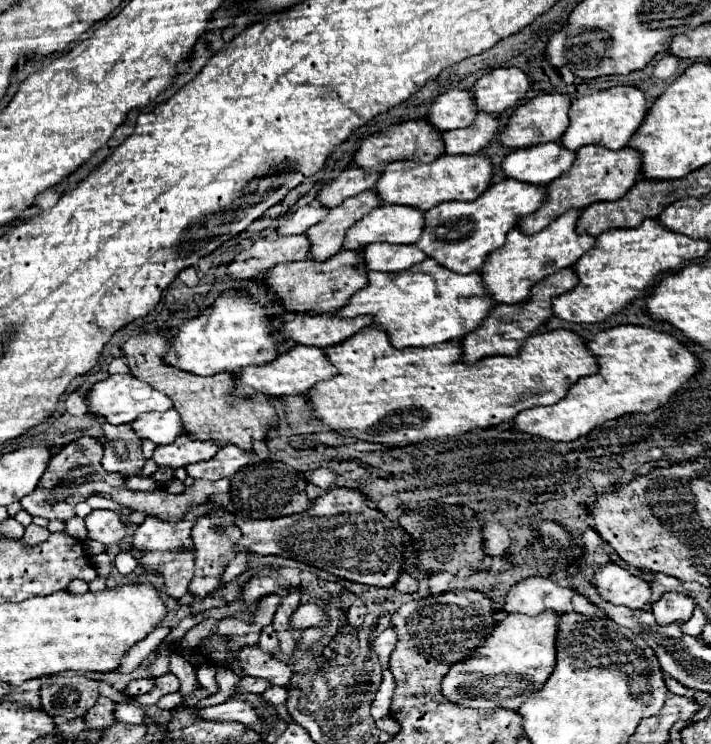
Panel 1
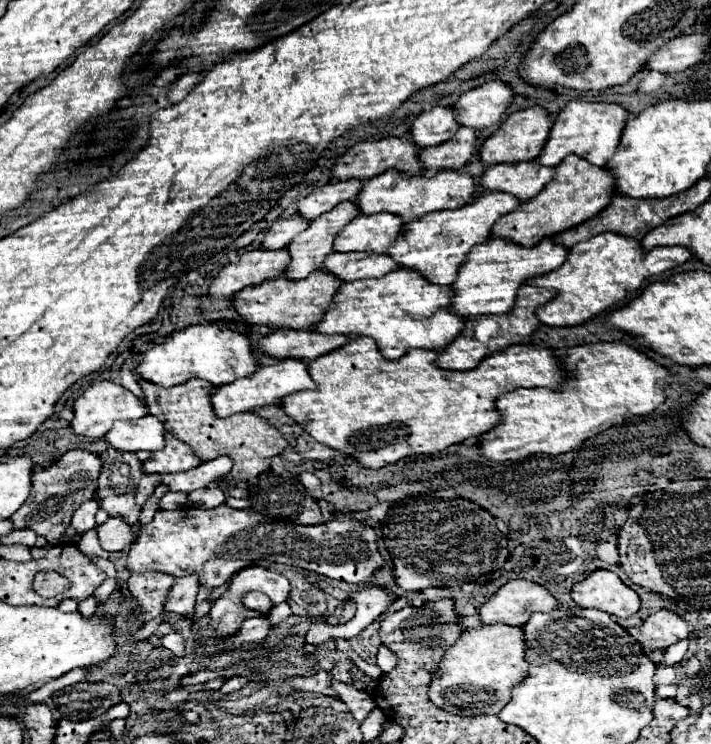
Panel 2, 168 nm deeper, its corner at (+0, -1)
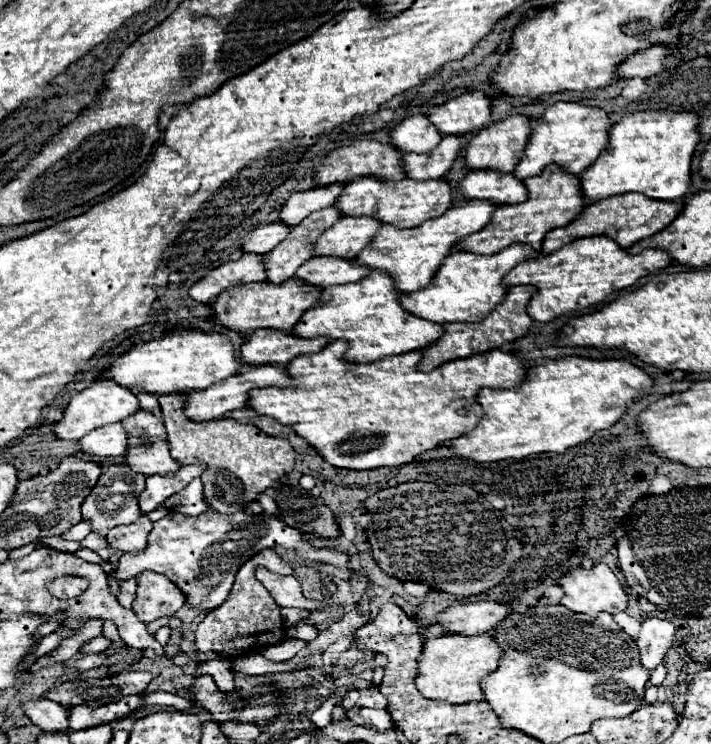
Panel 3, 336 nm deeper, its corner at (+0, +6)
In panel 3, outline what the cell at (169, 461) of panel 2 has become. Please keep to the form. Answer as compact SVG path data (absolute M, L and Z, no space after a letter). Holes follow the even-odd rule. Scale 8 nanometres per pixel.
M139 410L137 414L125 418L123 424L129 436L129 450L125 462L131 466L133 472L141 472L145 476L163 476L181 468L181 464L169 454L163 420L155 418L151 412Z

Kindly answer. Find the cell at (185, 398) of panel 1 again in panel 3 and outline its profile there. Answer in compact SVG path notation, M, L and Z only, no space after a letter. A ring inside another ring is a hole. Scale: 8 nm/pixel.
M183 392L157 396L169 434L171 456L181 464L207 464L205 474L213 476L201 478L209 508L227 514L243 510L245 504L255 500L259 492L273 486L283 474L293 470L295 450L287 438L269 436L257 426L237 422L235 418L193 422L185 416L185 398L187 394Z

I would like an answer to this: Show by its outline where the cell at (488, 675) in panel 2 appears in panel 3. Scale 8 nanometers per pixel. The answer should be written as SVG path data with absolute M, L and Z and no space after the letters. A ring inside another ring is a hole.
M483 632L477 636L443 634L439 638L429 638L425 642L425 652L421 654L419 660L419 674L415 680L417 690L425 694L425 698L433 698L449 704L485 700L481 682L491 672L497 670L501 658L503 658L503 650L491 632Z

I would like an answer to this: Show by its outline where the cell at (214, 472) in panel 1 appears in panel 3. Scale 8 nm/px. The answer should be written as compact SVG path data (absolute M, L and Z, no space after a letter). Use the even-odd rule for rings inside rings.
M205 464L197 466L181 466L177 472L165 474L165 476L147 476L145 490L139 496L141 512L151 512L157 506L161 506L169 496L181 492L193 478L201 476L205 472Z

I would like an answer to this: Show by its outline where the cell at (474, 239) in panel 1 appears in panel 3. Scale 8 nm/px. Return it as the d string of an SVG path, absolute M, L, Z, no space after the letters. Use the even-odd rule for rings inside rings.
M469 200L465 206L453 206L443 216L425 220L421 226L415 228L397 228L393 224L383 224L377 232L377 238L355 258L355 262L385 270L393 276L397 290L409 294L415 290L425 288L437 274L441 262L449 256L449 252L457 246L459 240L465 236L485 228L495 212L495 204L489 200Z

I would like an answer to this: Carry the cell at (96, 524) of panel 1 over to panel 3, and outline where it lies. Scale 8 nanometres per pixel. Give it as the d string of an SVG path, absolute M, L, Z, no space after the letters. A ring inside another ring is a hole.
M141 516L139 520L131 524L121 524L109 530L107 542L111 548L129 552L129 550L143 550L147 544L147 534L151 532L151 520L147 516Z

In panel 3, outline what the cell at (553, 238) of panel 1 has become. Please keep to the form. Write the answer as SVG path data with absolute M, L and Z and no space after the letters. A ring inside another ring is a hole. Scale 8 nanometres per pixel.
M511 244L491 256L481 256L467 250L455 250L445 258L445 262L441 264L431 284L427 288L421 288L413 294L403 296L401 304L405 306L405 310L415 312L415 316L421 316L425 320L439 322L439 324L481 322L505 298L505 292L507 292L507 286L503 284L505 274L525 260L535 260L535 256L545 256L545 254L525 244Z

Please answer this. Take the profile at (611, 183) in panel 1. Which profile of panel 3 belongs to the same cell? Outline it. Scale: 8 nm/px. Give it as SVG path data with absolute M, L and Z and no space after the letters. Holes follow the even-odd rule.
M549 164L539 176L527 178L525 186L529 190L529 198L525 202L497 206L493 212L493 220L483 230L469 234L455 248L469 250L475 254L495 254L513 242L521 242L521 244L533 246L535 250L541 250L541 242L547 232L551 232L553 228L571 224L571 220L575 220L585 208L579 176L573 176L571 172L561 170L561 166L557 164Z

